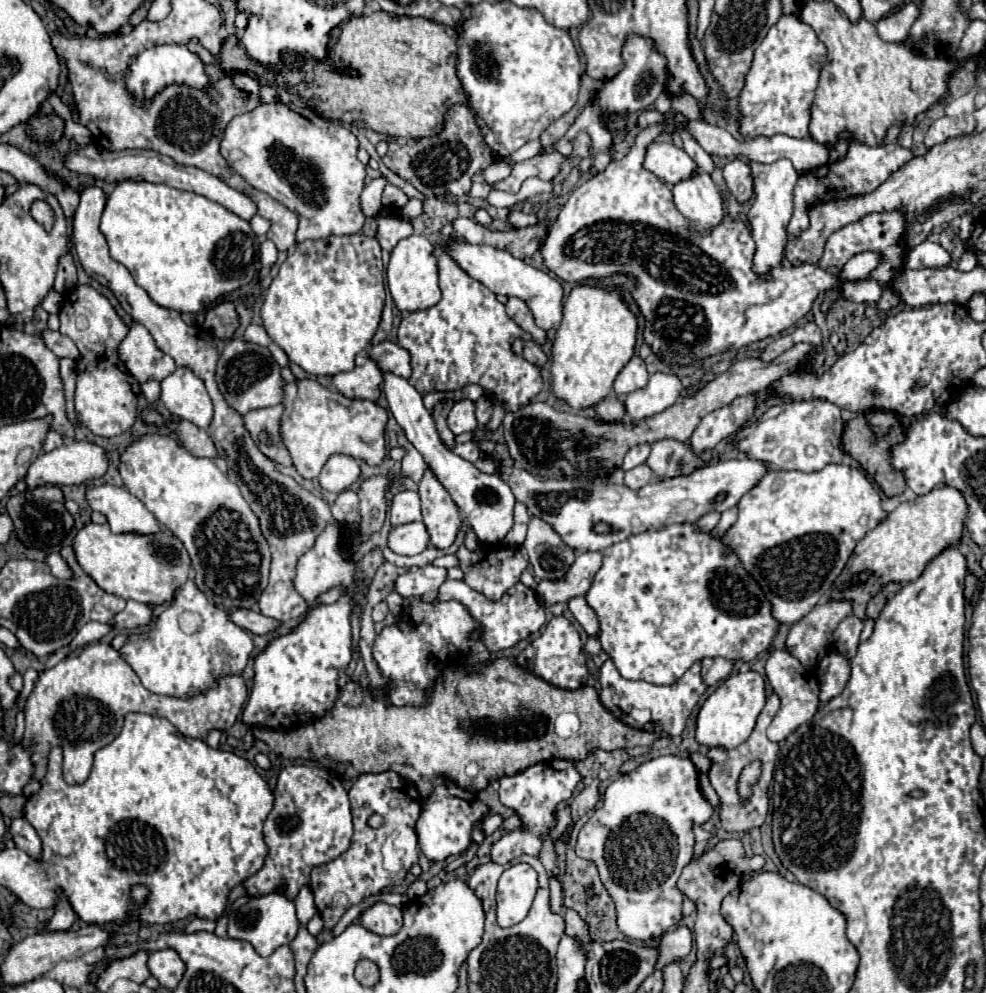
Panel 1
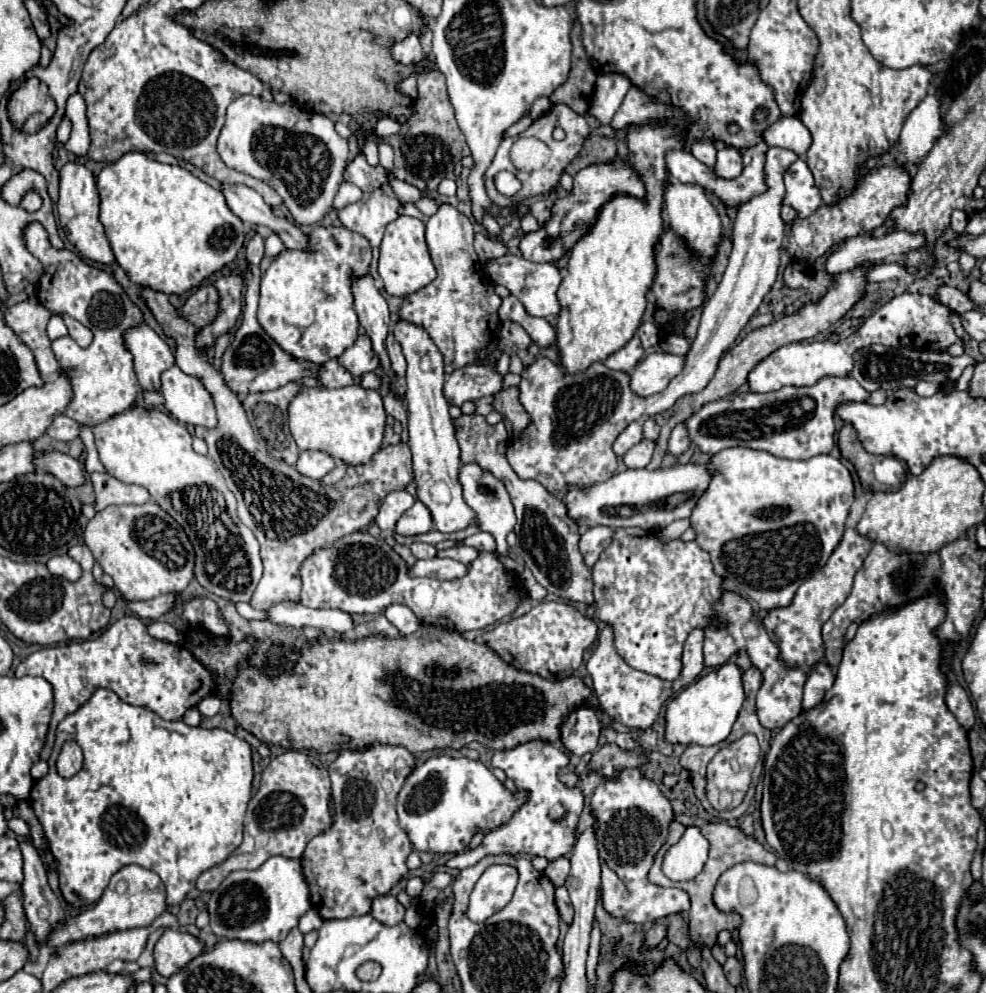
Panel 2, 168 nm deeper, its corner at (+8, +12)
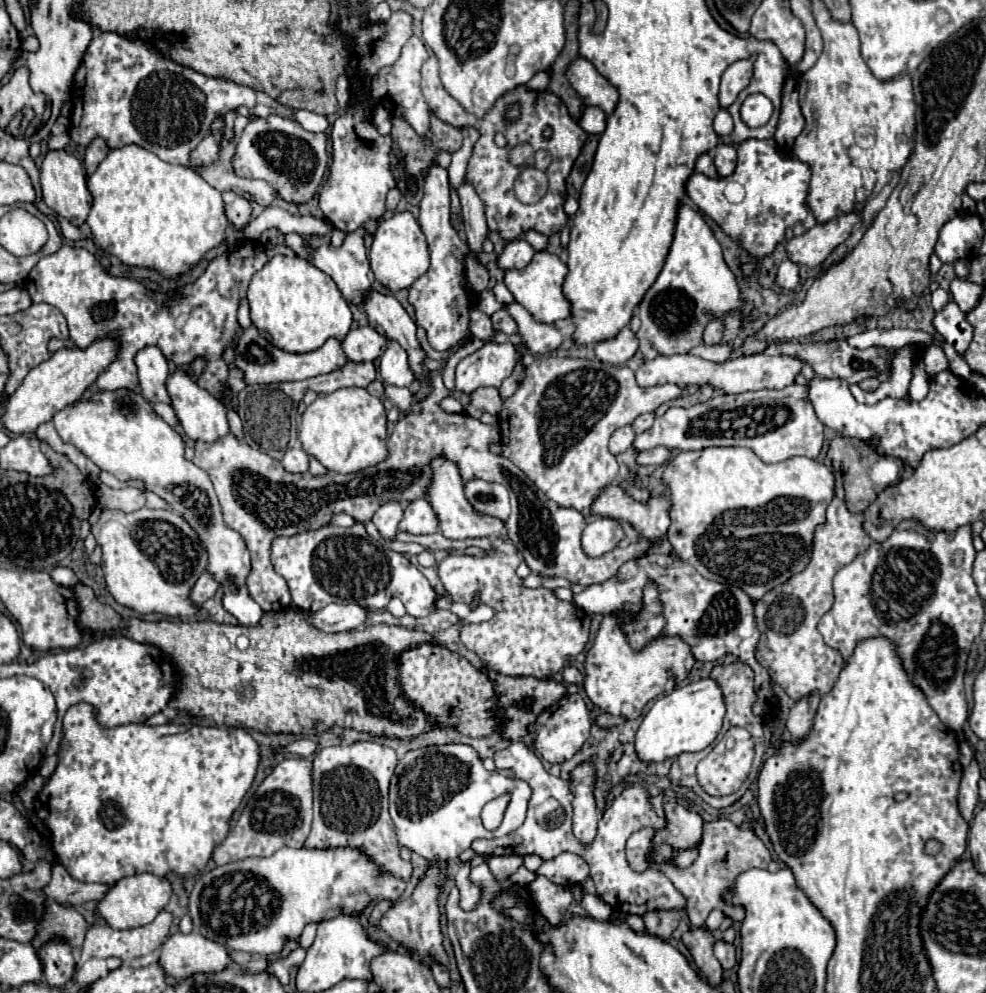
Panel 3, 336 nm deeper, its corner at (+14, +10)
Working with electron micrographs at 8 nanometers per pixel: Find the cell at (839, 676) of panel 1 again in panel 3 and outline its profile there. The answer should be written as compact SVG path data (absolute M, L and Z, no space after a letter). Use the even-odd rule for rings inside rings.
M811 692L811 694L807 694L801 700L797 700L791 706L791 710L787 714L787 730L791 732L793 740L805 738L805 734L811 730L819 700L821 700L821 694L819 692Z

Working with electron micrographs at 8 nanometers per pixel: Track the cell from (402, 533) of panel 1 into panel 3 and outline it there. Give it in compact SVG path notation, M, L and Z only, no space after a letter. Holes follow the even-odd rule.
M417 498L405 508L405 516L399 522L399 530L409 534L433 534L439 530L437 518L425 498Z

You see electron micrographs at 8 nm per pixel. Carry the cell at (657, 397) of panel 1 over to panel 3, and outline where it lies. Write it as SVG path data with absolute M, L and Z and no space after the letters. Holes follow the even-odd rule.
M679 354L679 356L657 356L653 360L643 362L635 376L637 384L641 388L651 388L651 386L661 386L667 382L679 384L679 386L701 386L701 384L711 384L717 390L723 390L725 394L741 394L749 390L763 390L763 388L785 388L795 382L795 378L801 374L803 360L797 356L785 356L785 354L755 354L755 356L743 356L727 362L709 362L697 356L689 354Z

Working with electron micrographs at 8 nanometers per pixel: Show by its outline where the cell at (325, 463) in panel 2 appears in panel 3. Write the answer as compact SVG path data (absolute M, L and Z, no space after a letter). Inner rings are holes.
M291 448L283 456L281 464L285 466L285 470L289 470L293 474L305 474L305 472L309 472L309 454L305 454L301 448Z

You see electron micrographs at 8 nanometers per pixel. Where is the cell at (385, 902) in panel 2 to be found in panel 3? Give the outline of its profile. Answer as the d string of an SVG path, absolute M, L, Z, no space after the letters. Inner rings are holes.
M429 868L427 876L419 882L411 898L407 900L397 900L381 918L379 928L387 932L393 940L399 944L417 950L423 956L425 964L431 964L431 958L447 964L447 954L443 950L443 934L439 928L439 910L437 910L437 898L439 898L439 888L443 884L443 874L437 868Z

